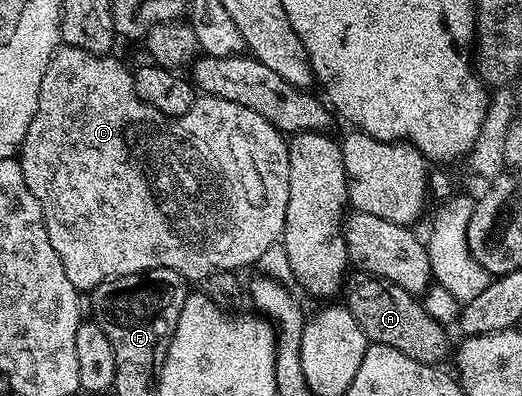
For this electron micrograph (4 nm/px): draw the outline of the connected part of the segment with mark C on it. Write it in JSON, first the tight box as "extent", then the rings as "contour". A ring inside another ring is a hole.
{"extent":[17,46,289,292],"contour":[[[63,46],[55,51],[55,55],[49,60],[49,68],[45,68],[45,76],[41,76],[37,112],[29,124],[29,132],[25,132],[25,140],[18,152],[17,161],[21,164],[25,184],[29,184],[29,192],[33,192],[33,196],[37,196],[41,204],[45,228],[49,232],[49,244],[53,244],[53,252],[61,256],[65,276],[69,276],[76,290],[90,292],[111,278],[144,274],[153,268],[173,268],[173,272],[186,278],[188,283],[199,284],[219,270],[239,272],[242,266],[254,267],[262,253],[283,237],[285,208],[289,204],[287,144],[288,139],[276,126],[269,124],[265,116],[233,100],[199,96],[189,108],[189,112],[185,112],[181,117],[165,116],[157,112],[157,108],[145,104],[141,96],[137,96],[134,73],[130,69],[127,71],[115,56],[91,55],[81,48]]]}

